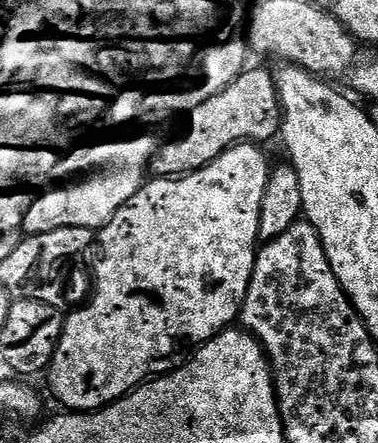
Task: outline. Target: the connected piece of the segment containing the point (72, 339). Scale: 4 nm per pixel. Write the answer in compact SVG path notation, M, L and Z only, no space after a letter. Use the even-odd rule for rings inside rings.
M238 142L231 146L224 154L217 156L210 166L201 168L183 178L155 178L144 181L144 184L119 211L111 217L111 221L102 227L97 234L97 250L103 253L103 259L95 266L95 295L88 306L75 310L66 315L63 323L63 335L55 349L55 358L49 367L51 374L51 390L59 397L60 407L71 412L94 412L102 410L104 406L127 397L132 390L143 385L152 376L162 376L176 369L175 357L186 346L198 347L200 344L210 342L218 334L232 325L231 322L240 317L243 301L249 288L251 273L255 267L255 255L260 245L259 221L261 220L261 204L265 196L265 188L273 173L272 163L267 163L263 155L264 147L254 142Z

